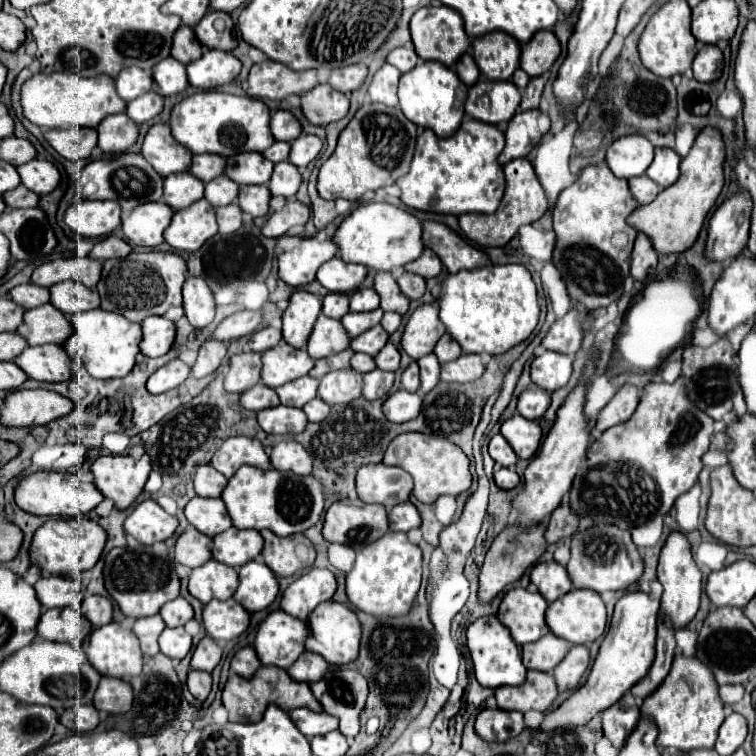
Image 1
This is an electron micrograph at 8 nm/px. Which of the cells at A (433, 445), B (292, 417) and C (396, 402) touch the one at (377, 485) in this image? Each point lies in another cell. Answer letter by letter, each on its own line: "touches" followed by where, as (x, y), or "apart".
A: touches (401, 469)
B: apart
C: apart

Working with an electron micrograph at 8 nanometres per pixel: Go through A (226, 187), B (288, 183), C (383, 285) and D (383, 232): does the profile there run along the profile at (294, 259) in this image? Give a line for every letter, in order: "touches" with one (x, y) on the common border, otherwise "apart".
A: apart
B: apart
C: apart
D: touches (337, 245)

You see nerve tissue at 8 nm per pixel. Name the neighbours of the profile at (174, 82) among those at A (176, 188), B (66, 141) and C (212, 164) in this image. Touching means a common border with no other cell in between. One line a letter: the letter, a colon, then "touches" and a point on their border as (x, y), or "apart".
A: apart
B: apart
C: apart

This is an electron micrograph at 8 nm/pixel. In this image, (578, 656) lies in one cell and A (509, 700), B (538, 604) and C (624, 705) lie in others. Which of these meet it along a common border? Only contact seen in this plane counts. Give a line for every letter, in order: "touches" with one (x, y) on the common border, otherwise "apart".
A: touches (555, 683)
B: apart
C: apart

